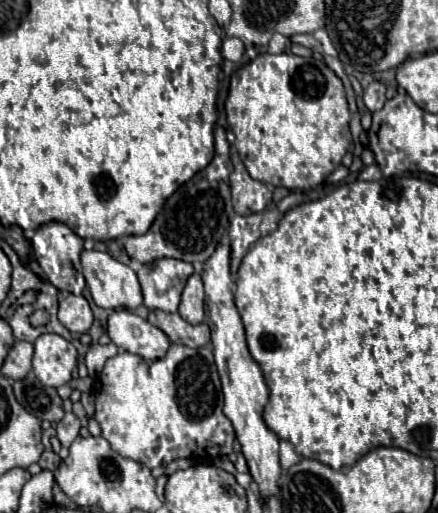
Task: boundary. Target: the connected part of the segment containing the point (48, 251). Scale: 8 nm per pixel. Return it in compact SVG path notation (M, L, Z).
M45 223L35 231L35 237L31 239L33 245L33 255L37 259L37 263L41 265L43 273L47 275L47 279L51 281L51 285L55 285L59 291L69 291L73 295L81 295L85 289L85 277L83 277L83 269L81 269L81 251L83 251L83 239L69 229L65 223Z

